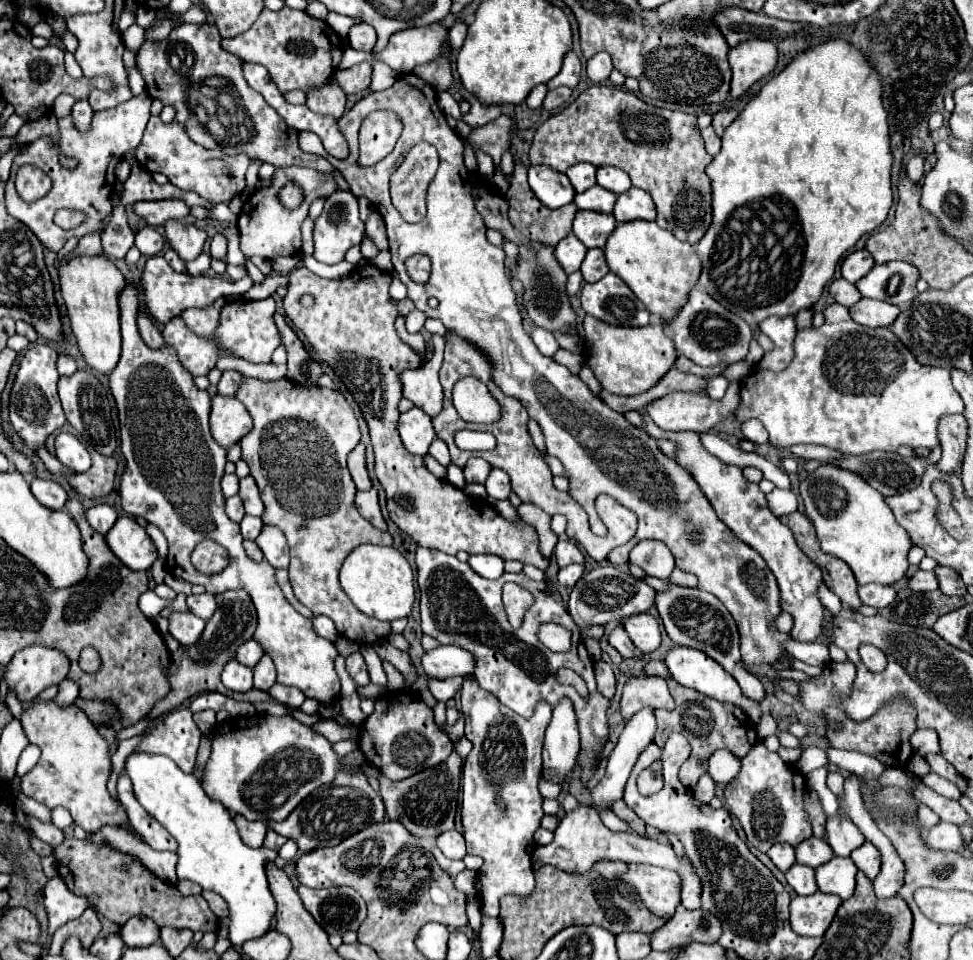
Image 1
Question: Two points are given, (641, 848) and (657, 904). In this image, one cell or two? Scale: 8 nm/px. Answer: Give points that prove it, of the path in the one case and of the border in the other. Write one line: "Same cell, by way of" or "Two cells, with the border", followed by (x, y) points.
Two cells, with the border (627, 864), (654, 865), (655, 867), (667, 868), (669, 871), (674, 871), (677, 875), (680, 875), (682, 885), (682, 891), (680, 892), (681, 904)

